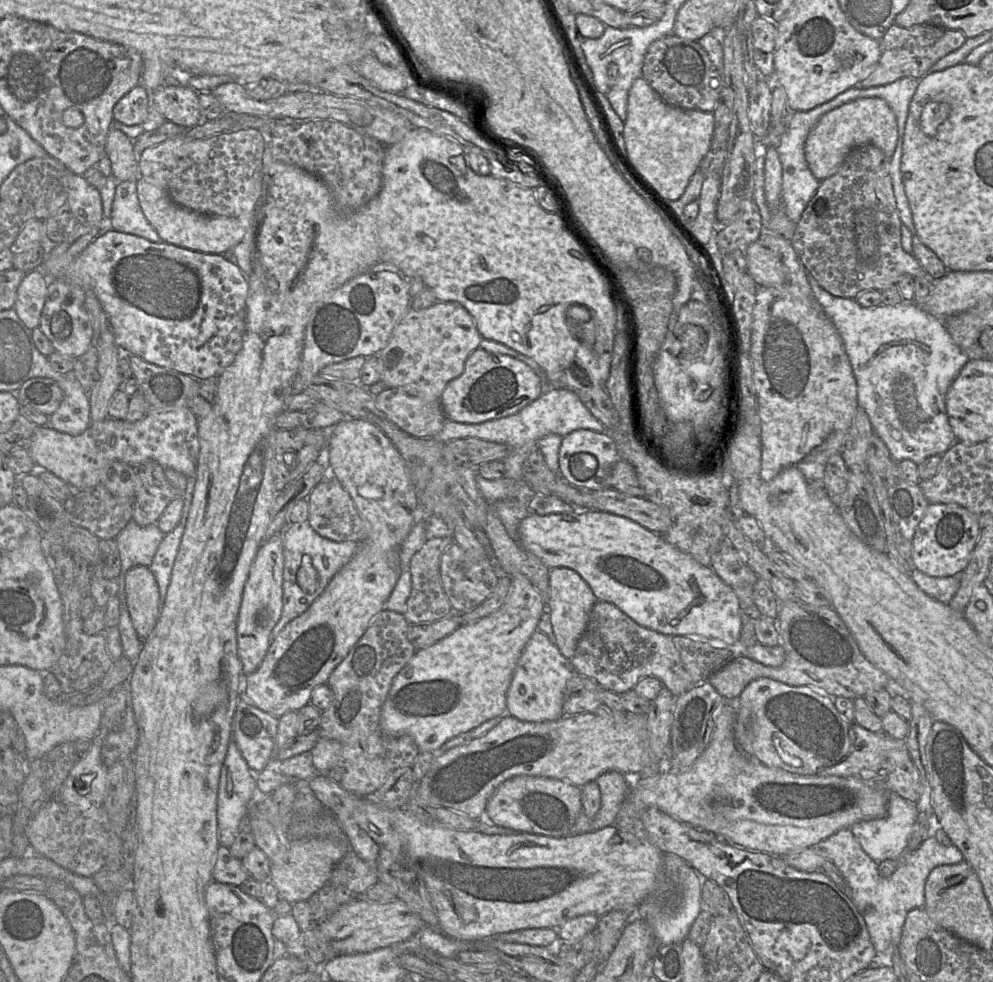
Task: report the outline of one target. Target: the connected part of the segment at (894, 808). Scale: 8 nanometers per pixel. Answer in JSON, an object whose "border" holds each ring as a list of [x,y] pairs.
{"border":[[[888,792],[887,813],[884,817],[861,821],[851,826],[850,830],[860,843],[863,851],[877,863],[886,859],[898,860],[908,845],[918,812],[915,802]]]}

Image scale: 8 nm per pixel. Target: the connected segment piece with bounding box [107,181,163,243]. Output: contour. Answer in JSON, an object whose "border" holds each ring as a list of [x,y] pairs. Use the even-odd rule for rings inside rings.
{"border":[[[137,181],[119,182],[107,226],[117,232],[145,238],[151,242],[163,242],[157,231],[148,222],[140,207]]]}

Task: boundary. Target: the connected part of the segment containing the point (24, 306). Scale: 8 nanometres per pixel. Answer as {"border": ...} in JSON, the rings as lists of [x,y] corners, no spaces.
{"border":[[[40,269],[26,273],[21,281],[14,309],[21,321],[31,330],[39,327],[46,301],[49,279]]]}

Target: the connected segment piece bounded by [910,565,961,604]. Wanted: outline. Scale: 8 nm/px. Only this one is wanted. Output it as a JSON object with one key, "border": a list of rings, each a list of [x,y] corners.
{"border":[[[911,565],[911,579],[915,584],[929,597],[944,604],[948,604],[957,592],[961,573],[957,573],[950,577],[931,577]]]}

